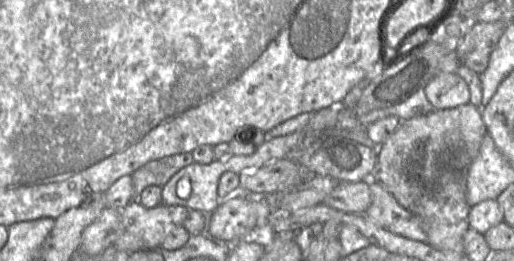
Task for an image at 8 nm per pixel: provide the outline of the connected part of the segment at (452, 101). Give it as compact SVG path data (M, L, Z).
M457 73L437 74L424 90L434 110L454 108L470 102L469 87Z

